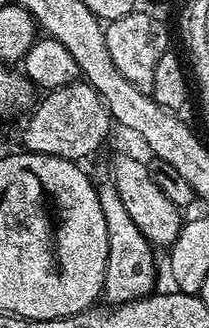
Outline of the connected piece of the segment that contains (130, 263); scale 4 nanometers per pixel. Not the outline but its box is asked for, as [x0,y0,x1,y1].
[98,183,158,306]

